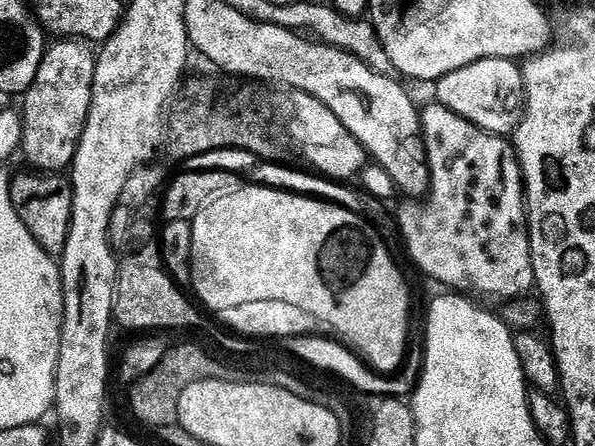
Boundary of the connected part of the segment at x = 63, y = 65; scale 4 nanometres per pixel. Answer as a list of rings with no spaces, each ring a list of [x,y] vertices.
[[[57,39],[46,48],[32,87],[22,96],[21,155],[41,173],[59,173],[73,161],[88,108],[97,58],[81,39]]]

